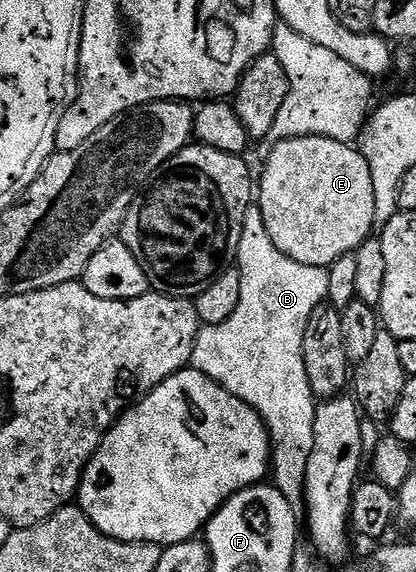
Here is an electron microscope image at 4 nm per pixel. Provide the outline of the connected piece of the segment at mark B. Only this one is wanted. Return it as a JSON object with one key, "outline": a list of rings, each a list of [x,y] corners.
{"outline":[[[253,205],[245,213],[245,225],[241,229],[237,270],[241,277],[241,301],[237,304],[233,317],[229,317],[229,321],[212,327],[200,326],[191,363],[194,370],[205,373],[213,381],[217,381],[225,390],[233,393],[233,397],[244,399],[262,417],[263,424],[271,434],[269,471],[273,476],[273,485],[289,501],[292,509],[299,513],[305,507],[303,482],[309,453],[313,449],[313,421],[317,406],[316,397],[309,385],[309,377],[305,373],[303,342],[305,325],[309,325],[313,309],[324,306],[327,297],[327,268],[301,265],[293,261],[293,257],[281,253],[281,249],[273,245],[269,229],[265,229],[265,217],[261,217],[261,209]]]}

